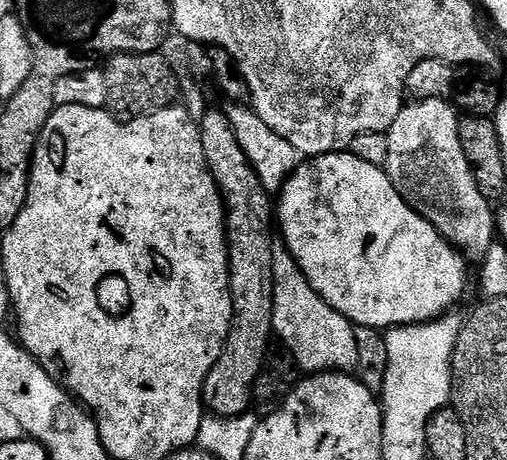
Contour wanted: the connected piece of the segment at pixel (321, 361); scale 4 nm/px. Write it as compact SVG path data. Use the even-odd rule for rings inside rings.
M283 245L272 247L272 295L274 308L272 309L272 332L277 339L284 341L283 349L287 351L293 362L305 375L327 374L329 372L352 372L360 362L360 342L356 339L357 327L345 320L306 280L302 268L292 258L292 254Z

